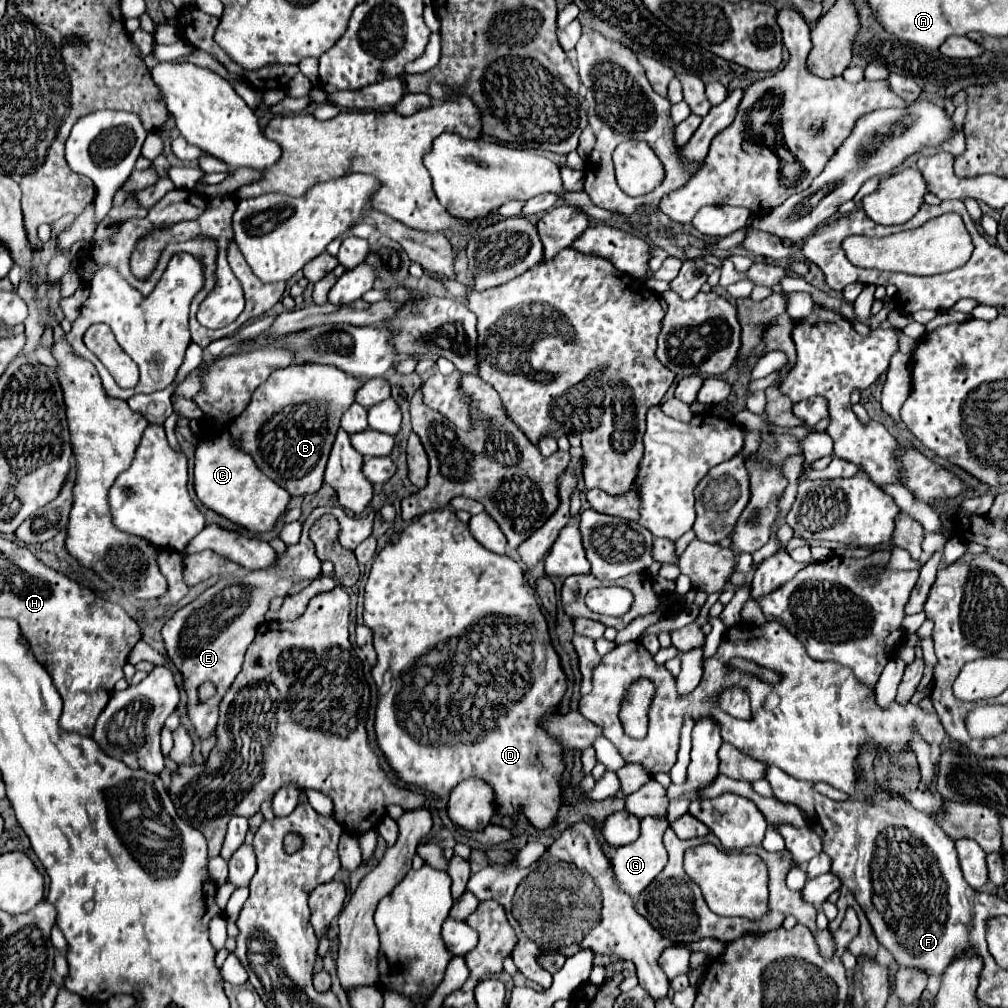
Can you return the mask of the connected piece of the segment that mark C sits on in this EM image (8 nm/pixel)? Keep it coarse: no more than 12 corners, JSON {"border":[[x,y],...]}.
{"border":[[227,433],[197,445],[197,499],[251,533],[291,495]]}

